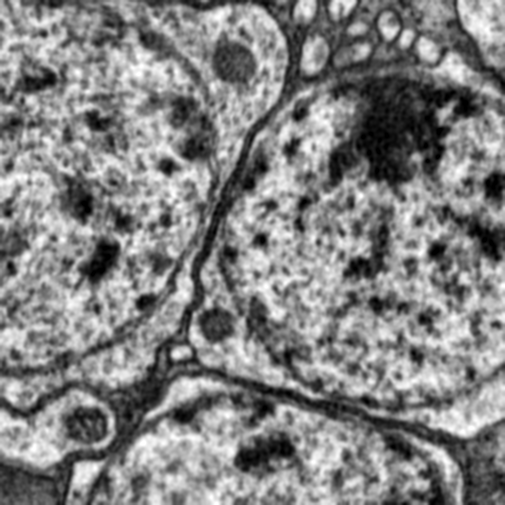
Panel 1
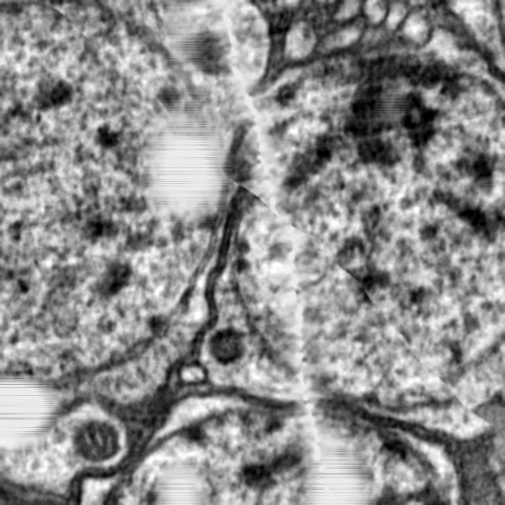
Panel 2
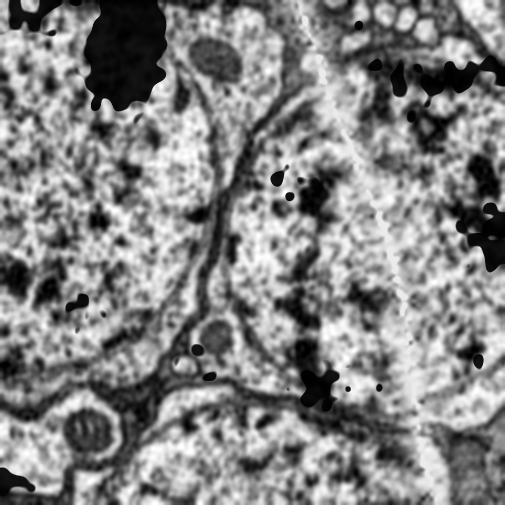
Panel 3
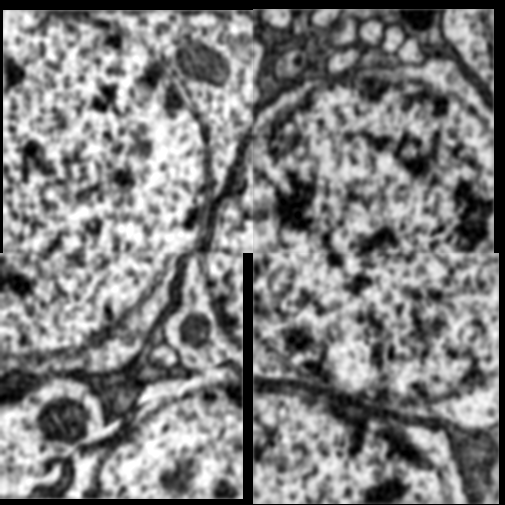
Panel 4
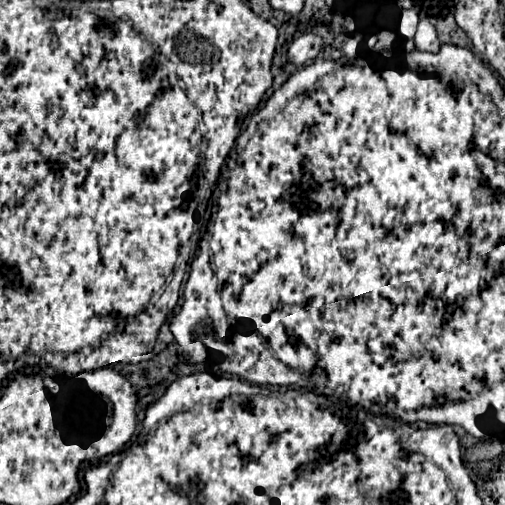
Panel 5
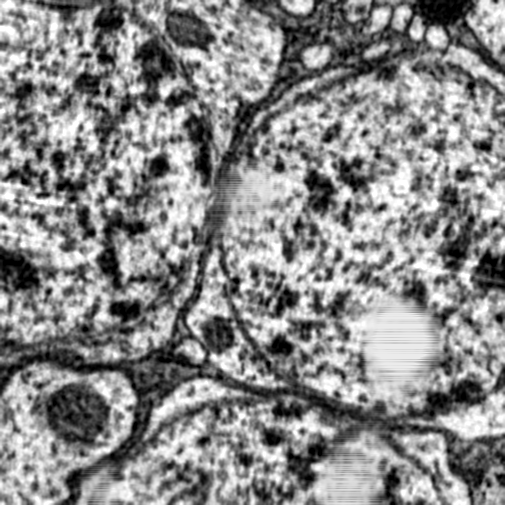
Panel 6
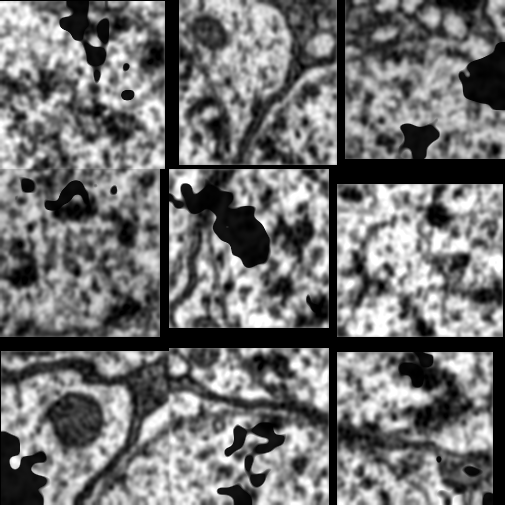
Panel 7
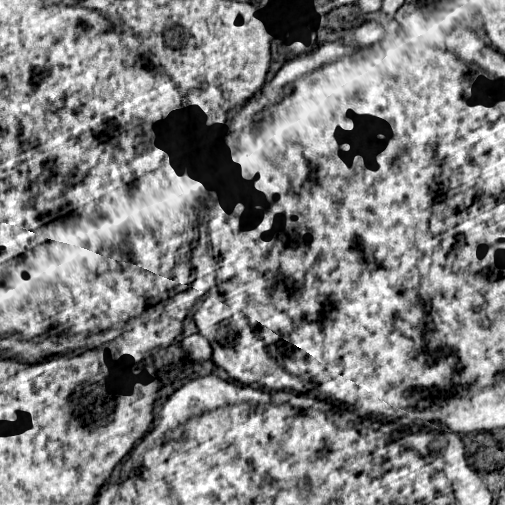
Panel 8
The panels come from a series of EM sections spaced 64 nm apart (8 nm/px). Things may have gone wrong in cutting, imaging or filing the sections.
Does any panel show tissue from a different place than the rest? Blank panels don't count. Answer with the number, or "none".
none

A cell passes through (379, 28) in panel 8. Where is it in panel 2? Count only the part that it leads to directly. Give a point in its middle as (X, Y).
(349, 35)

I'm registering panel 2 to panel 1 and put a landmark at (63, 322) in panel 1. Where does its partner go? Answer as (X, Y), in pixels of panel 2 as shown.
(76, 336)

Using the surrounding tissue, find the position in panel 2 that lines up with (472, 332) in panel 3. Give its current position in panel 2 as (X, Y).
(464, 324)

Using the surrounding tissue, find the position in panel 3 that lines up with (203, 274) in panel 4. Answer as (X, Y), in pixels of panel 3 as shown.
(224, 281)

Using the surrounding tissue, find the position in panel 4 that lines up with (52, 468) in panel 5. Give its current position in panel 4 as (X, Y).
(24, 472)

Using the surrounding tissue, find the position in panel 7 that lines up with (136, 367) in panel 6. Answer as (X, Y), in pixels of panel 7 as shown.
(130, 383)

